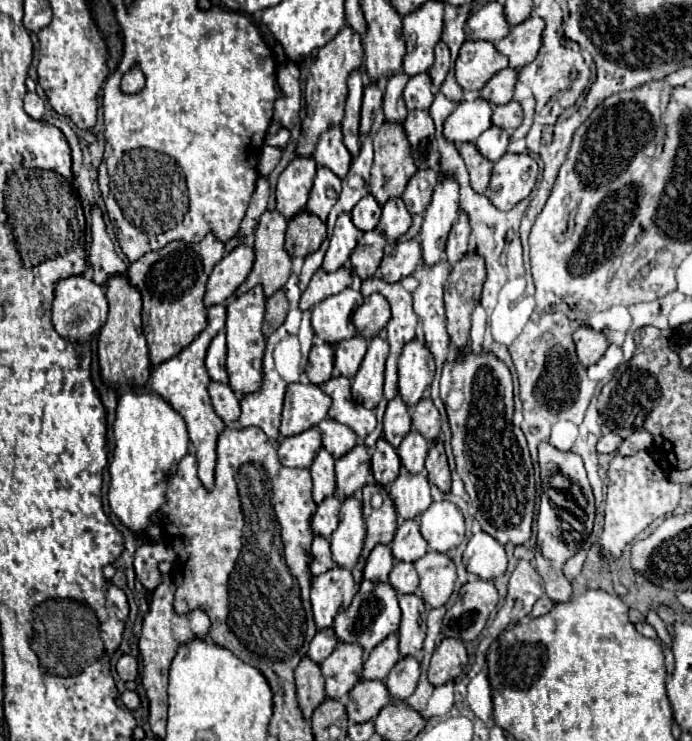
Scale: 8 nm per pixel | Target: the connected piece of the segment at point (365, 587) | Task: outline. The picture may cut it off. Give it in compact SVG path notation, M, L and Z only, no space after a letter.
M362 581L356 599L352 599L350 607L340 611L334 619L334 633L336 639L342 643L356 643L370 653L376 645L380 645L388 635L396 633L400 627L400 607L398 607L398 593L392 589L390 583L372 583Z

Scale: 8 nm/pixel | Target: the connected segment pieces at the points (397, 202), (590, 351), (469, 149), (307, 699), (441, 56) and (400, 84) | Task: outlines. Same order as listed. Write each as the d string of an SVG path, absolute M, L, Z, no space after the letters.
M390 199L382 207L382 217L380 217L378 229L382 231L382 235L386 239L396 241L400 235L404 235L410 229L410 225L412 225L412 215L404 207L402 199Z
M586 325L578 327L574 331L574 343L576 343L576 355L580 359L580 365L584 365L584 367L594 365L608 349L606 335L598 333Z
M462 143L460 145L460 155L468 167L470 173L470 185L474 191L482 193L486 191L488 183L490 183L490 173L492 173L492 163L488 159L484 159L476 147L472 143Z
M304 657L296 667L296 695L306 721L310 721L314 709L326 699L324 677L320 673L320 667L308 657Z
M440 41L440 43L436 45L436 61L434 61L432 69L430 69L430 77L432 77L432 83L434 83L436 89L444 83L448 69L450 69L450 51L448 51L448 47Z
M398 73L388 79L386 83L386 93L384 93L384 117L388 123L404 123L408 109L402 99L404 85L410 77L406 73Z

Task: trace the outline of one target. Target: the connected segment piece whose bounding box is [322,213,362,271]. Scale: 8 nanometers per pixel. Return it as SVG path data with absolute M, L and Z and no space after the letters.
M342 213L336 221L336 227L334 227L334 235L330 239L330 247L326 251L326 257L324 257L324 265L322 269L324 271L338 271L340 267L344 267L350 259L350 253L352 249L356 247L356 241L362 233L354 227L352 219L348 213Z

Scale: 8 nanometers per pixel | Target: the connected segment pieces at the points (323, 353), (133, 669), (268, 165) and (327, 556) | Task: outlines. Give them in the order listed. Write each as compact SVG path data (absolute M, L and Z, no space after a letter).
M316 343L310 349L310 359L306 365L306 375L310 383L322 387L330 377L334 369L334 349L328 343Z
M122 655L116 663L116 671L122 681L134 681L138 677L138 661L132 655Z
M264 145L262 147L262 157L260 157L260 165L258 171L260 175L268 175L280 161L282 157L282 149L280 147L272 147L272 145Z
M314 537L312 541L312 563L310 563L310 571L312 575L320 575L328 569L332 569L336 563L332 561L332 553L330 553L330 543L324 537Z

